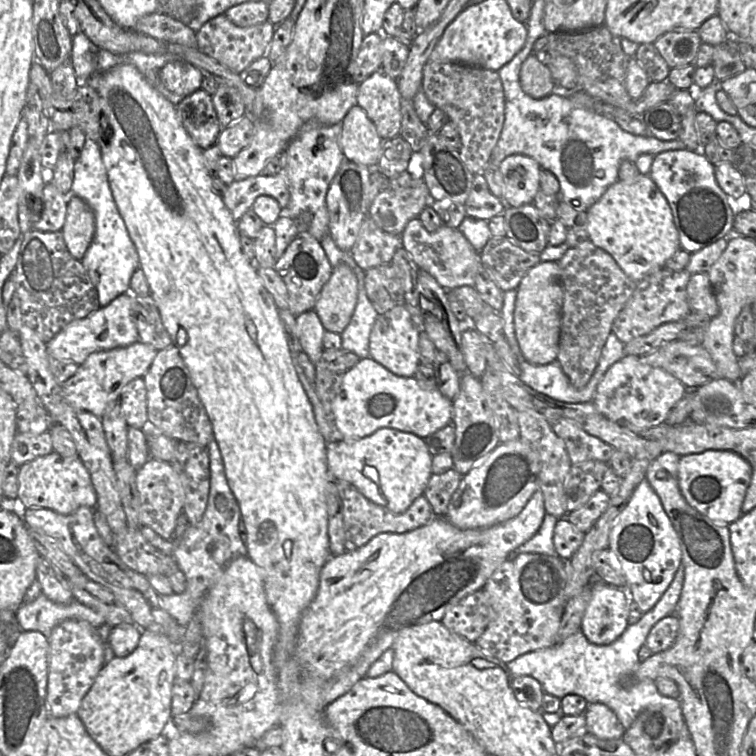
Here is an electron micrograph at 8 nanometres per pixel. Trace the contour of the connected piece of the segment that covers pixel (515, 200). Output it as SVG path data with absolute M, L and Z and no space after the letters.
M521 154L508 156L501 162L500 171L507 207L533 203L540 189L541 169L535 159Z

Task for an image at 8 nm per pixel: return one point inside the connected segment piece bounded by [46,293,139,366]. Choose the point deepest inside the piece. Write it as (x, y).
(113, 326)

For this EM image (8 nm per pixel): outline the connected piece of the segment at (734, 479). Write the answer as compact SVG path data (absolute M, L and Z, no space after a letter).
M706 450L680 457L679 488L690 506L716 523L730 524L742 513L742 505L752 476L750 463L736 452Z

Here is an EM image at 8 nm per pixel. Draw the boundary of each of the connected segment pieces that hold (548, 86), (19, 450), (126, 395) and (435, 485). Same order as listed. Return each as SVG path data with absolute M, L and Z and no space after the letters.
M531 53L522 63L520 83L523 91L535 99L547 97L558 87L549 68L535 53Z
M49 432L40 435L16 433L11 445L11 462L19 468L38 457L53 452L52 439Z
M137 378L124 387L119 403L127 425L146 430L148 427L147 395L143 378Z
M451 468L442 474L432 474L422 496L430 503L434 516L445 516L453 493L457 489L462 475Z

